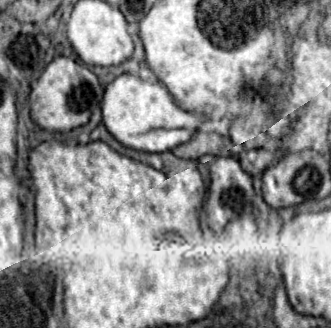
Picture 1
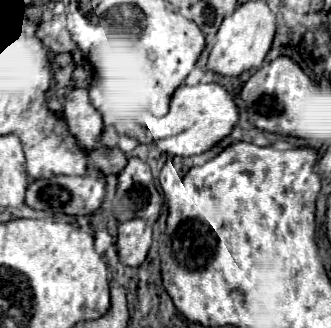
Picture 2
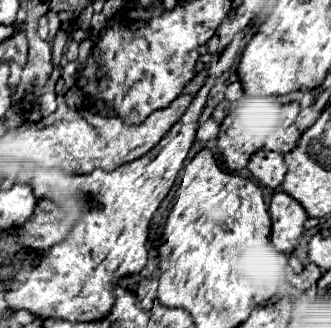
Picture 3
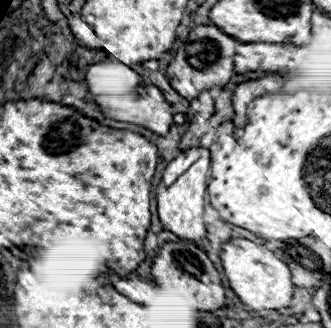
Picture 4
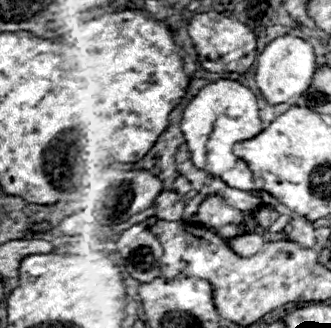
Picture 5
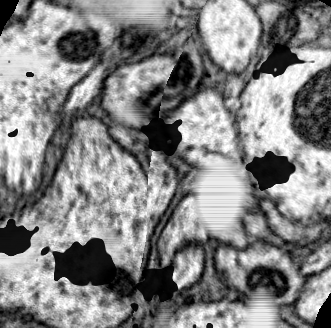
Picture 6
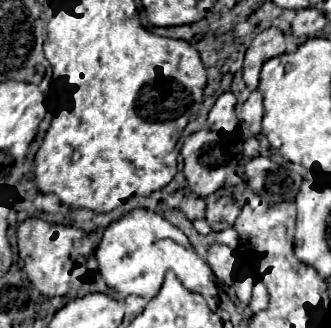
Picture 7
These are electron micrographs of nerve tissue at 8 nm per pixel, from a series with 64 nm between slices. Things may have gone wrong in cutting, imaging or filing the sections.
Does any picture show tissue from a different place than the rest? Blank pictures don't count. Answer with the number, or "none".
3

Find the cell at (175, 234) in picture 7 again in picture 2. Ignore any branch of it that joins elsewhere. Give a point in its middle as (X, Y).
(197, 117)

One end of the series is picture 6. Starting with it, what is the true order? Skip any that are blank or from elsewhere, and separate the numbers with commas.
6, 4, 1, 2, 5, 7

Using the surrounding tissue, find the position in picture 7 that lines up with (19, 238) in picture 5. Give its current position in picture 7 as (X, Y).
(244, 59)

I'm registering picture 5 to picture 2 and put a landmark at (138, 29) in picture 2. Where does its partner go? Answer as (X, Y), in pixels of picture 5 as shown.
(321, 167)

